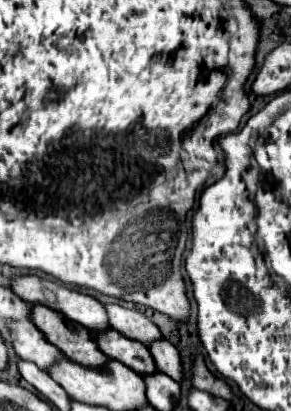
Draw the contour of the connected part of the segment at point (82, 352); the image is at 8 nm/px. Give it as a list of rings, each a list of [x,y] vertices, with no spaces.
[[[42,304],[32,306],[30,320],[46,334],[46,340],[66,356],[74,356],[74,360],[82,360],[82,364],[102,366],[106,362],[106,356],[98,350],[90,332],[86,332],[82,324],[74,324],[60,312],[44,308]]]

